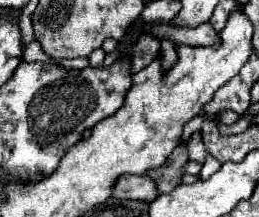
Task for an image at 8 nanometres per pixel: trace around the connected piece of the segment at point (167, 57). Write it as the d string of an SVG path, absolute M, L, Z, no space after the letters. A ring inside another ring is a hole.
M164 40L162 42L162 62L164 62L164 66L168 68L168 66L172 66L174 62L176 62L176 44L174 42L170 42L170 40Z

